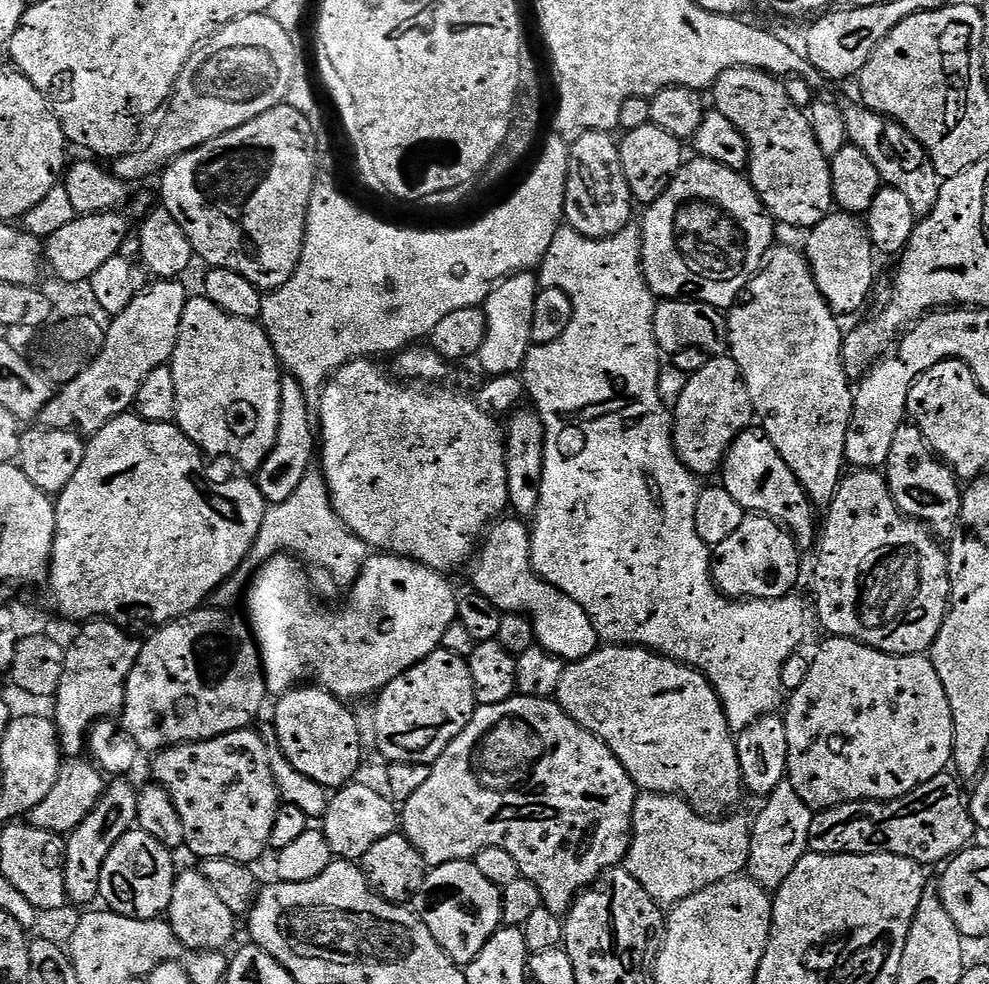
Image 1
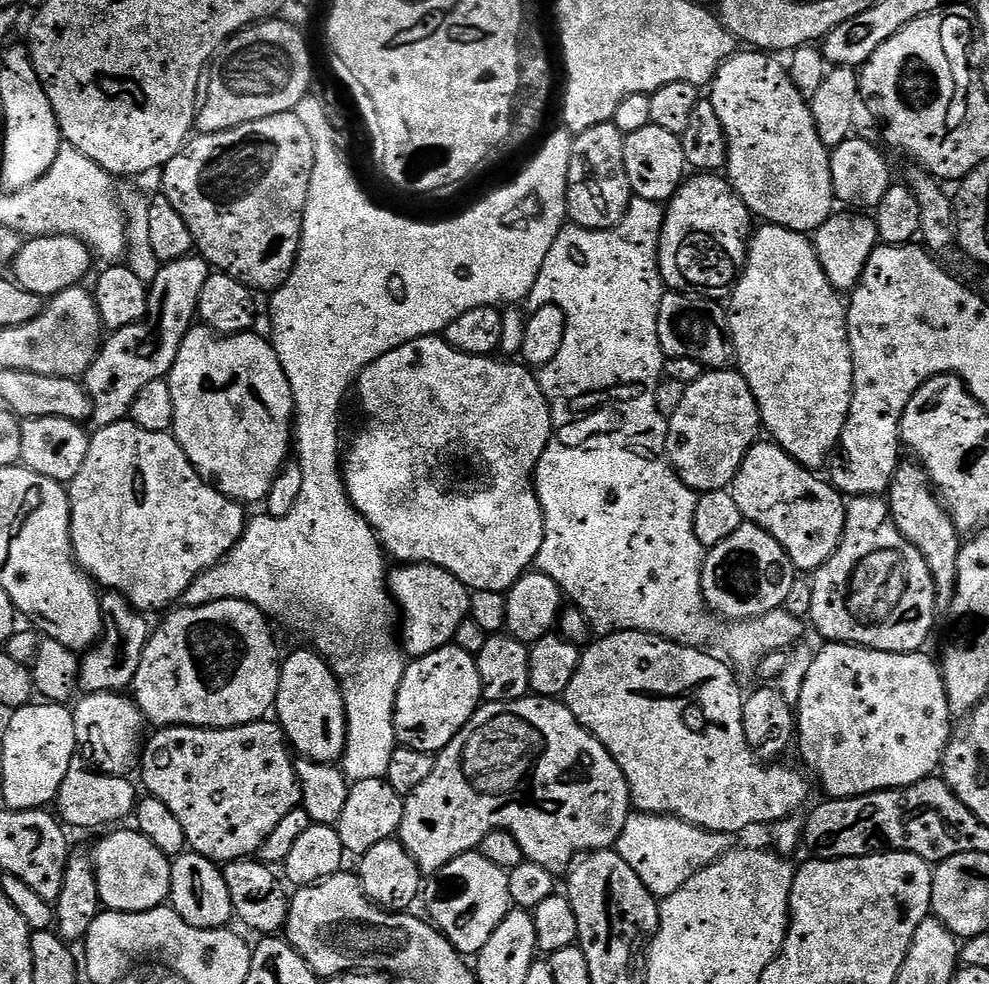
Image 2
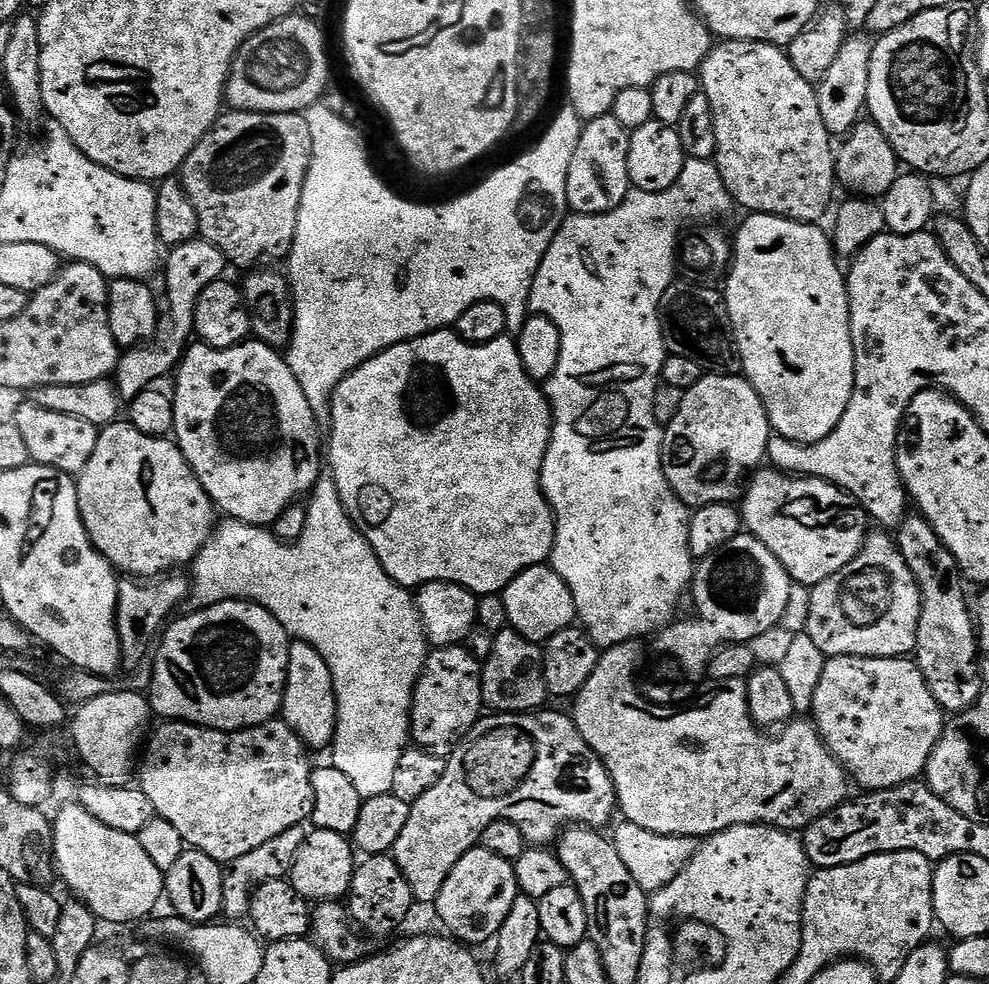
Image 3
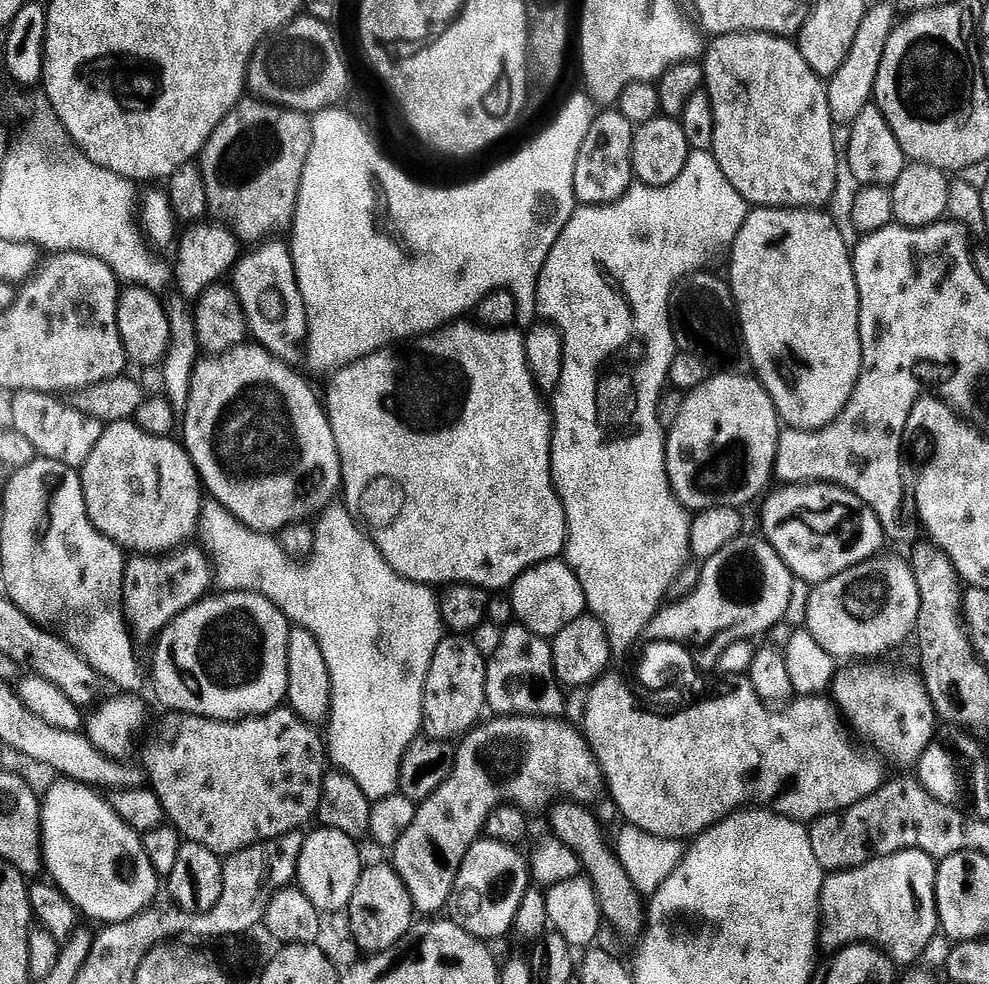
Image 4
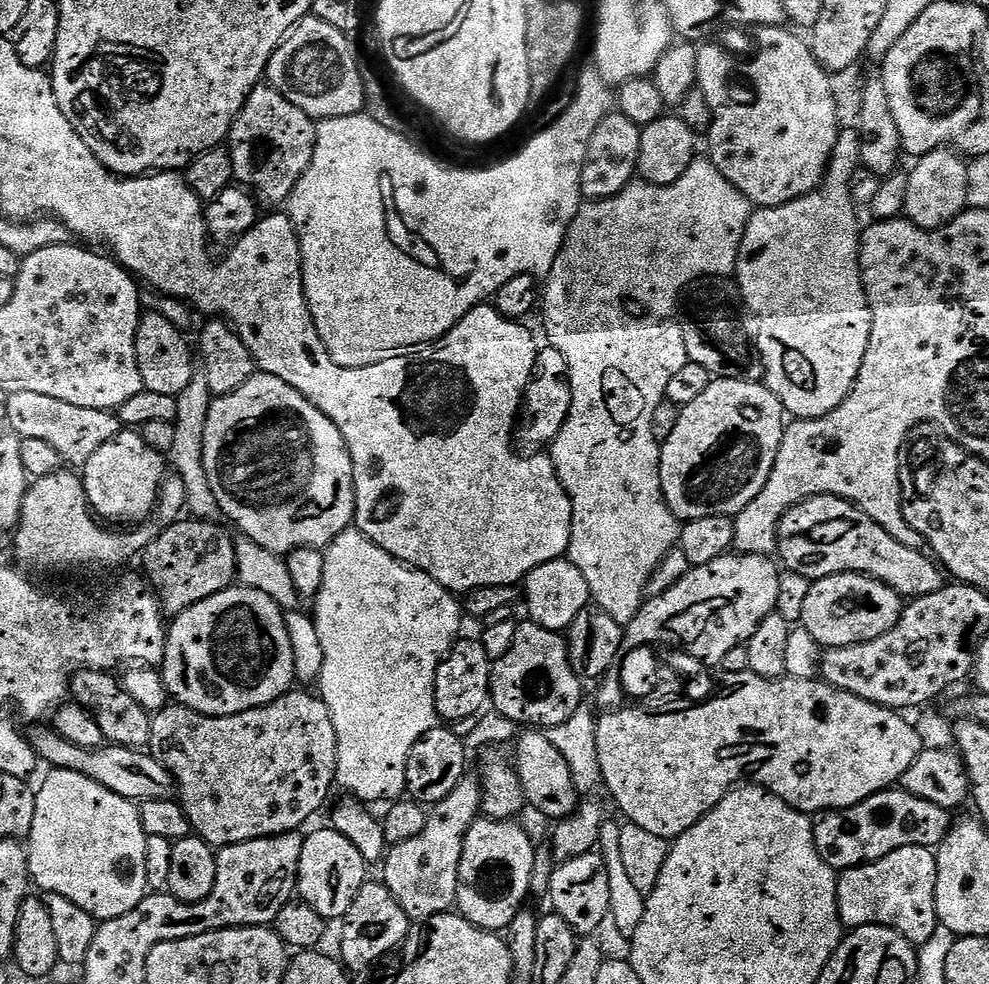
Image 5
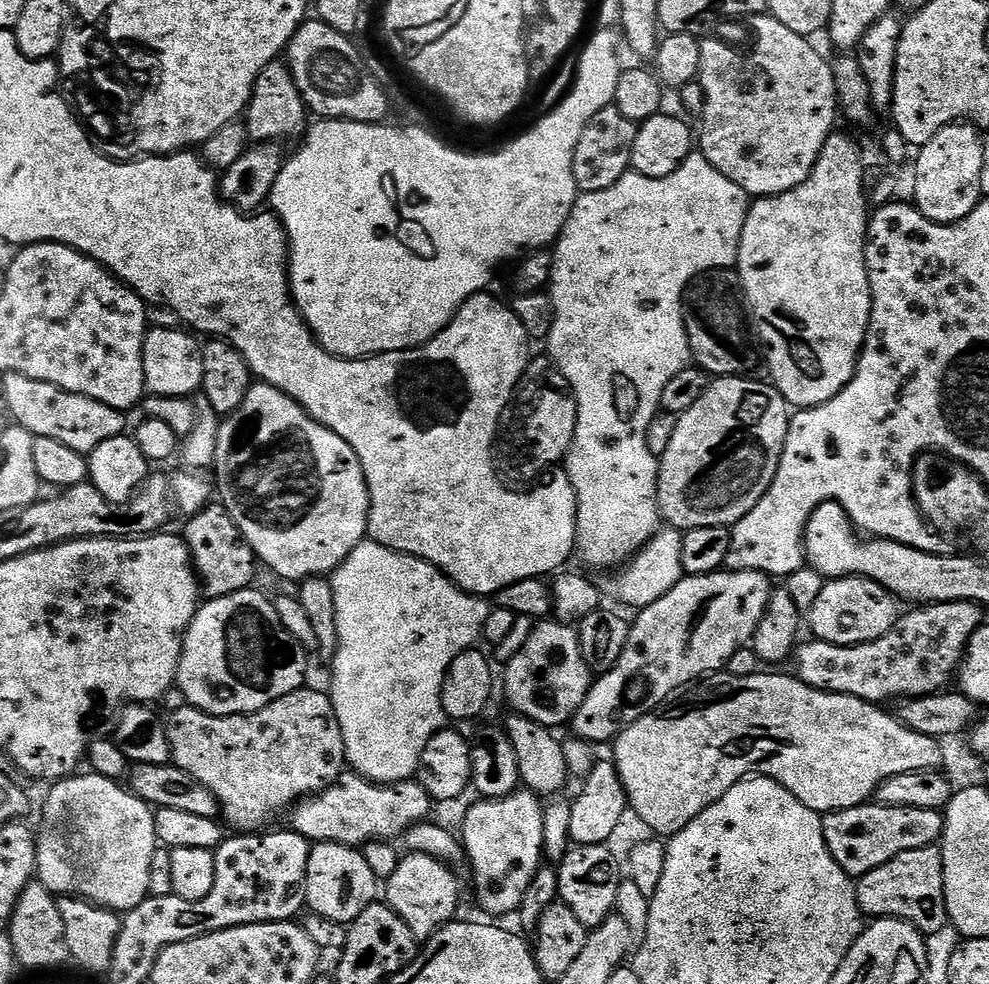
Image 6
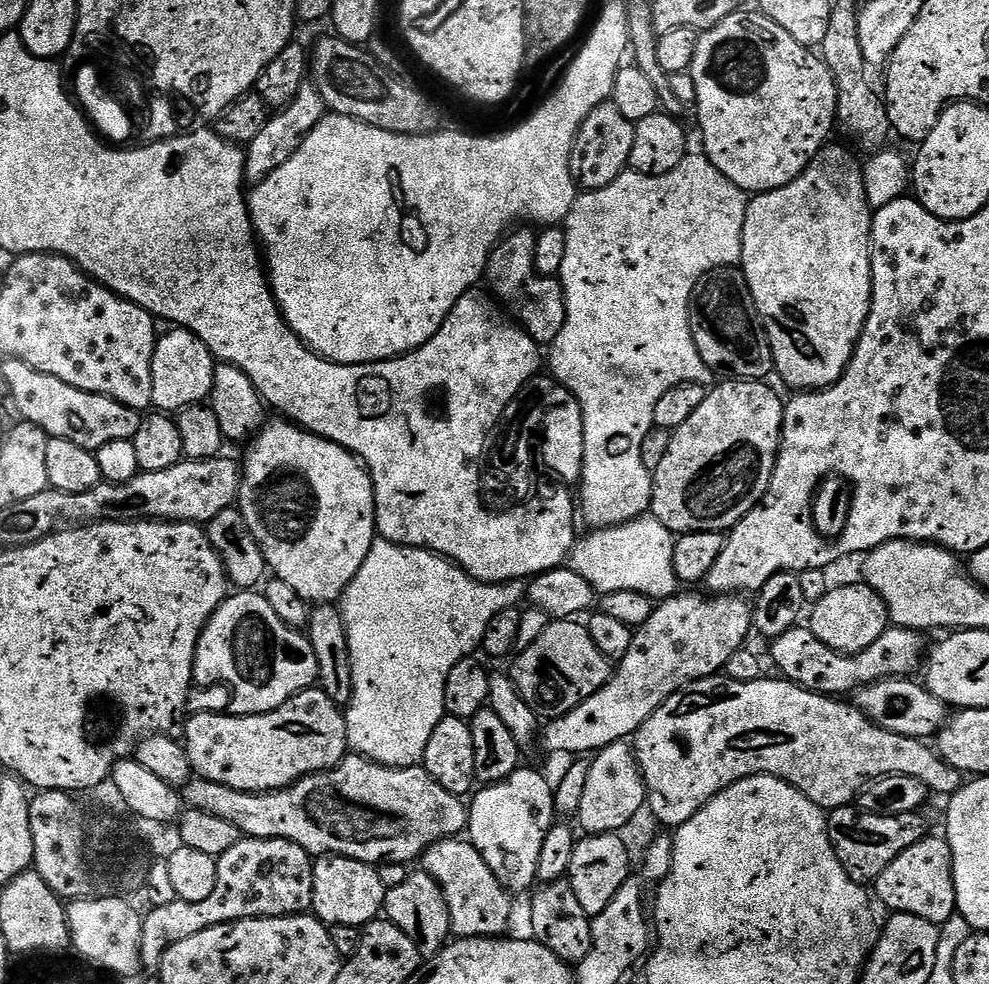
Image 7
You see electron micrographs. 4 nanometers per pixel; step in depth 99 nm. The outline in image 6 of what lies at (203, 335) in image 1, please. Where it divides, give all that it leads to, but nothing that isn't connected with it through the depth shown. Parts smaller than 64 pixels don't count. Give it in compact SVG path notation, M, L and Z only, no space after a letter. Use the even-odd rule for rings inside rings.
M263 382L253 383L249 388L242 406L231 416L223 417L220 429L218 430L218 450L216 451L216 463L214 465L214 488L218 493L219 503L223 504L230 518L238 526L238 530L246 538L248 545L254 550L257 561L264 564L276 576L284 580L296 580L303 582L311 576L327 577L335 572L336 567L351 554L351 552L363 542L368 536L368 515L370 514L370 494L368 483L362 470L362 462L358 454L334 430L319 424L314 417L302 407L292 396L287 396L282 390Z

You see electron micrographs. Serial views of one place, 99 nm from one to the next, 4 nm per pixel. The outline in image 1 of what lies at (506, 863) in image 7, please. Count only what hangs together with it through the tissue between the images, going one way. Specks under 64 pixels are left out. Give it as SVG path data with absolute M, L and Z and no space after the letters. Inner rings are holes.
M471 859L455 860L432 868L425 875L422 886L414 897L414 911L420 917L420 921L428 927L430 934L434 934L438 946L442 946L444 953L456 964L467 966L474 962L474 958L478 958L482 946L486 946L486 942L490 942L496 929L501 927L500 893L501 889L496 888L494 882L489 882Z

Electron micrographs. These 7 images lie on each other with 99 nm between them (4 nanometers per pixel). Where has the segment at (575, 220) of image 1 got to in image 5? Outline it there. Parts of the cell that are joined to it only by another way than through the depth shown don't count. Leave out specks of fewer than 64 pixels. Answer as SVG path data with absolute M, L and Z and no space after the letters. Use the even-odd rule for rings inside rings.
M614 110L592 128L590 142L586 146L586 158L580 171L580 190L589 201L605 200L617 196L623 188L633 183L637 175L638 146L641 125L630 122L626 114Z

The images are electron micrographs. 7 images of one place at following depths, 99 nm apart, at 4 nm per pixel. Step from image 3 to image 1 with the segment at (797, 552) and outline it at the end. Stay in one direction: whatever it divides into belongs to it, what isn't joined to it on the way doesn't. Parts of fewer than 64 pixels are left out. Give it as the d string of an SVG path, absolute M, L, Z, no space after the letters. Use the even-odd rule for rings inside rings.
M749 426L730 446L728 455L722 465L722 486L744 508L745 513L769 516L783 524L796 538L801 549L813 547L818 536L818 520L816 524L817 505L808 499L806 490L798 482L798 478L786 466L782 454L770 442L763 430Z

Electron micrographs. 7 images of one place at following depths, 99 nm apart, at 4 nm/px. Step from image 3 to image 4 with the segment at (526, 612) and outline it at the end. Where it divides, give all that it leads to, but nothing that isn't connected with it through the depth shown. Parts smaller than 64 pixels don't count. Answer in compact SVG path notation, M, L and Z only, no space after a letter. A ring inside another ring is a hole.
M563 559L547 560L528 568L512 584L510 599L513 604L515 619L530 629L535 636L551 638L574 618L585 615L588 603L582 590L582 582L574 574L574 570Z

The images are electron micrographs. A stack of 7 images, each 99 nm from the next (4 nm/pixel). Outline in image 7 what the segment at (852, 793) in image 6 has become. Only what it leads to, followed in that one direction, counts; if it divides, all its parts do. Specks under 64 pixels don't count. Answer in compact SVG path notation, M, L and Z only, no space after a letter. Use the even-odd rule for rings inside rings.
M717 674L707 676L701 680L695 680L691 686L674 693L661 708L654 710L654 714L650 714L650 718L646 718L646 722L642 722L642 726L637 730L634 737L634 747L636 750L636 761L640 766L640 773L644 779L646 804L650 812L652 808L653 814L669 828L668 830L681 828L686 822L690 822L690 818L694 818L694 814L698 814L698 810L706 807L718 793L726 790L731 784L744 780L748 776L773 776L779 780L785 780L787 784L794 786L802 794L806 794L806 798L810 798L810 802L814 802L825 810L851 805L859 797L860 792L867 784L871 784L874 780L880 780L883 776L913 776L927 786L929 793L936 794L936 792L941 792L944 798L950 798L960 788L962 774L957 768L949 766L931 743L915 740L914 737L903 737L902 734L888 732L882 726L878 726L872 720L869 720L856 707L855 703L841 702L839 699L830 696L820 696L817 692L807 692L806 689L800 688L796 684L791 684L783 678L775 678L776 680L766 679L736 681L729 679L724 674Z

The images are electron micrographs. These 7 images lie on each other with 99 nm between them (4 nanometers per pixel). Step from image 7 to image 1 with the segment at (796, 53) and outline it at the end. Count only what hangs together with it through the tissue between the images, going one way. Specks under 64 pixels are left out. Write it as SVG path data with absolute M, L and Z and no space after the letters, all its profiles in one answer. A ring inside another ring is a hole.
M735 68L726 70L726 74L719 76L710 89L711 95L716 99L715 111L726 114L726 118L730 118L730 122L734 122L734 126L746 138L750 157L746 175L773 220L781 225L789 224L792 228L816 228L818 222L825 220L834 208L832 165L829 157L822 154L814 138L814 130L805 109L799 108L790 100L785 81L758 68Z

